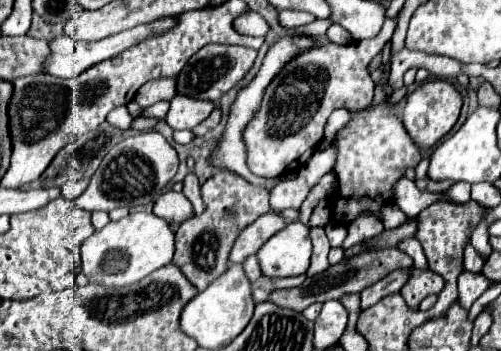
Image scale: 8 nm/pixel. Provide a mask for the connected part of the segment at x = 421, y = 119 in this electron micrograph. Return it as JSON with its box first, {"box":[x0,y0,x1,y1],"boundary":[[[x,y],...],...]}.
{"box":[401,80,461,148],"boundary":[[[427,80],[409,94],[405,108],[401,112],[401,120],[407,134],[419,148],[431,148],[453,128],[453,124],[459,118],[459,112],[461,112],[461,94],[455,90],[455,86],[447,80]]]}

